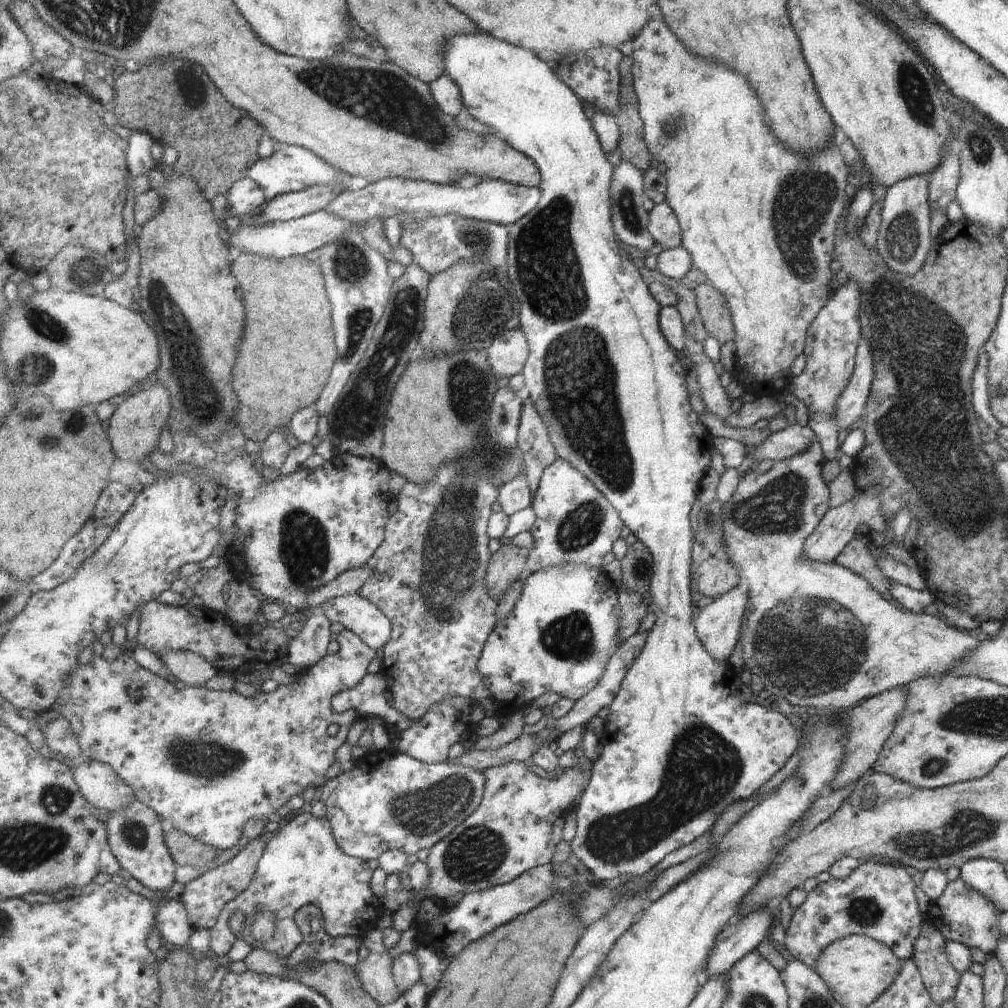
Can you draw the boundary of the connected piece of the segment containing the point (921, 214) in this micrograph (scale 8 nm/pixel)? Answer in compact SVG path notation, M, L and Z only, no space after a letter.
M923 173L887 187L880 206L880 223L876 230L876 253L891 273L915 274L925 262L930 247L929 208L927 202L929 173Z

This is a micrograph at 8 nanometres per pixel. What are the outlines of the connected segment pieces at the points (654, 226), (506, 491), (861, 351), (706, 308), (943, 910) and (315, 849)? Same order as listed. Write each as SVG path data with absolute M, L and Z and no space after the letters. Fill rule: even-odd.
M667 201L662 202L650 211L649 232L663 250L679 247L682 244L682 228L675 211Z
M525 473L513 477L509 482L501 486L498 504L503 512L509 516L520 510L529 508L534 501L534 493Z
M860 337L854 356L854 367L848 383L839 394L836 403L838 432L846 429L864 414L864 406L870 391L874 368L868 342Z
M703 283L695 289L699 316L705 332L719 344L733 340L734 328L729 320L725 296L709 283Z
M959 877L946 881L943 892L935 900L928 901L922 910L924 920L933 926L945 941L962 944L968 949L977 948L986 955L993 954L1000 937L994 906Z
M307 807L305 810L295 813L293 819L286 823L283 827L280 827L273 835L269 836L268 845L266 846L266 852L263 853L263 856L261 857L260 863L258 864L258 872L255 873L254 880L251 881L250 888L246 890L245 893L241 893L235 900L232 900L225 909L222 910L222 916L219 919L218 925L215 926L214 929L210 929L212 934L212 948L211 953L213 953L215 956L223 956L224 954L227 954L231 948L233 948L233 942L237 940L237 937L233 936L233 932L229 930L229 916L233 914L233 912L241 912L245 916L245 926L243 926L243 930L240 933L240 936L238 938L241 938L247 942L251 946L252 949L258 949L263 947L265 950L274 952L276 955L287 957L291 956L293 954L293 950L303 942L305 938L308 939L308 936L310 934L315 934L319 929L325 929L327 934L329 934L332 937L335 938L341 938L342 936L356 936L359 938L362 938L364 934L367 934L369 930L378 929L381 931L384 931L386 928L381 927L384 926L384 924L380 924L380 921L386 920L386 922L391 925L393 924L392 915L393 912L391 910L383 910L383 918L381 918L381 912L367 912L367 910L379 910L379 898L373 894L373 890L371 890L371 886L369 886L369 882L371 882L371 870L367 867L367 861L364 861L363 859L352 857L351 855L345 854L339 846L337 846L337 842L335 842L335 835L334 830L332 829L332 824L329 822L329 819L327 817L324 818L315 818L313 814L311 814L311 811ZM260 911L270 911L274 915L274 923L276 926L276 931L274 934L274 937L271 938L271 940L268 940L267 942L259 942L252 933L252 926L255 924L255 914L259 913Z

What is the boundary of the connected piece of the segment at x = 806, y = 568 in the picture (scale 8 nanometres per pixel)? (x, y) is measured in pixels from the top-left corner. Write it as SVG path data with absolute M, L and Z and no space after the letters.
M816 438L808 447L807 452L774 462L771 468L764 474L760 474L755 468L745 472L738 482L733 496L731 496L729 501L722 503L722 539L724 542L724 554L722 557L737 569L742 587L749 595L751 606L753 606L747 618L747 624L742 628L741 648L744 666L749 668L750 672L755 674L755 676L759 676L763 689L770 692L773 697L781 696L783 700L787 700L791 705L808 706L813 713L823 708L830 708L835 712L842 713L846 709L856 706L859 701L871 698L893 687L903 687L916 678L945 674L946 670L950 669L950 666L954 665L959 657L964 658L967 653L977 646L978 640L973 638L973 636L969 636L966 631L952 627L946 619L941 620L926 613L917 614L899 610L891 602L888 602L888 597L875 592L866 583L866 580L843 568L841 565L835 564L835 561L828 563L813 562L811 559L803 556L802 542L804 538L807 538L813 532L825 511L829 509L828 488L820 476L824 461L825 458L822 456L822 450Z

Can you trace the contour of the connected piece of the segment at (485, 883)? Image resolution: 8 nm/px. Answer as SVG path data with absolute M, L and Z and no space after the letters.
M511 761L483 770L487 782L482 805L449 836L430 849L426 861L430 868L428 885L426 890L415 891L414 894L419 901L429 898L440 903L453 894L481 892L493 886L510 883L528 870L551 862L557 846L563 842L563 830L567 814L572 811L573 800L587 790L592 769L583 770L577 765L564 769L558 779L548 779L537 776L524 763Z

